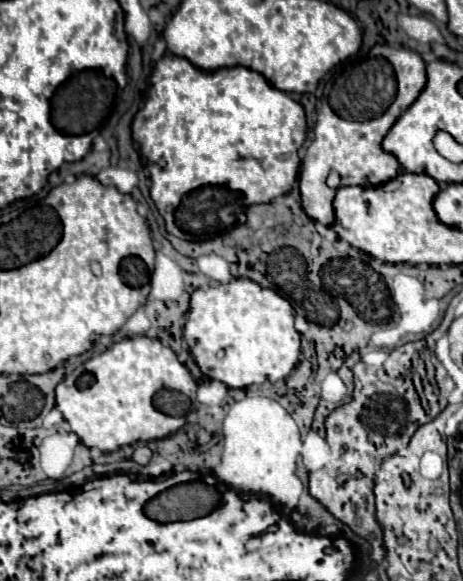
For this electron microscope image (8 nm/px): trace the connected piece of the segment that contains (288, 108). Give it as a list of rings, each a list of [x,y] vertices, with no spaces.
[[[165,55],[155,63],[145,105],[135,113],[131,123],[133,143],[139,145],[147,169],[151,173],[149,195],[165,221],[167,233],[179,239],[191,239],[175,221],[179,201],[189,191],[205,185],[225,187],[243,201],[243,205],[269,203],[281,197],[297,179],[297,151],[305,139],[305,111],[287,93],[271,87],[263,75],[247,67],[223,67],[217,71],[201,71],[187,59]]]

